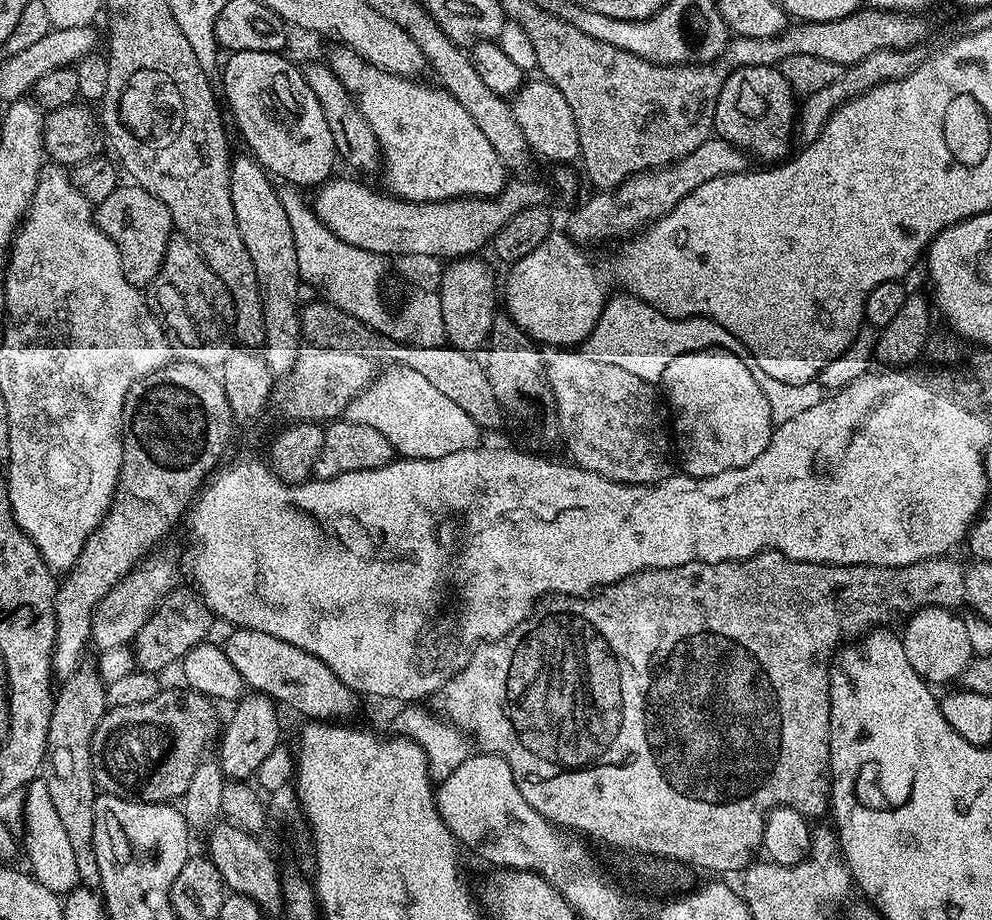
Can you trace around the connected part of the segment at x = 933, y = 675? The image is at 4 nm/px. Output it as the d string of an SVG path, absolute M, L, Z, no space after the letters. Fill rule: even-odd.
M923 608L907 617L905 624L902 639L906 658L921 678L932 686L959 681L974 655L965 618L951 608Z

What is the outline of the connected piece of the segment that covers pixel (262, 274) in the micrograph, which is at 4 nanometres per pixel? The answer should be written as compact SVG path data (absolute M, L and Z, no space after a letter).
M245 154L245 156L235 157L232 160L232 173L230 174L230 202L234 202L234 218L238 222L238 234L242 234L242 242L246 242L246 250L250 254L250 262L254 262L254 274L258 274L258 286L260 287L260 293L262 294L262 318L264 319L264 343L262 345L262 351L266 362L270 366L273 377L280 378L289 372L294 366L295 360L299 356L299 352L302 347L302 333L300 331L300 313L301 309L296 308L296 295L300 292L300 286L302 286L302 279L299 274L298 259L295 254L294 248L294 235L290 230L290 221L287 217L286 211L284 211L282 202L280 201L280 193L277 186L272 185L274 183L273 177L261 166L259 160L251 154Z

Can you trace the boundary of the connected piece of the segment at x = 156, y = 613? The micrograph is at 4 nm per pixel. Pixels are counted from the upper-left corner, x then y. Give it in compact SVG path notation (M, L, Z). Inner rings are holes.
M191 587L182 588L173 590L165 596L162 603L152 611L152 617L146 622L146 626L142 626L142 630L135 638L135 660L143 671L160 674L163 668L180 662L196 644L209 639L208 631L214 623L212 611L205 606Z

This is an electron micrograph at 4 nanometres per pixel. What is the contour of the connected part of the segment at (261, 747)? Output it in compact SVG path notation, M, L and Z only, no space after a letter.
M245 694L235 701L232 717L226 720L219 737L218 759L225 777L232 782L248 782L255 777L262 762L270 752L282 744L280 738L280 716L276 701L261 694Z

